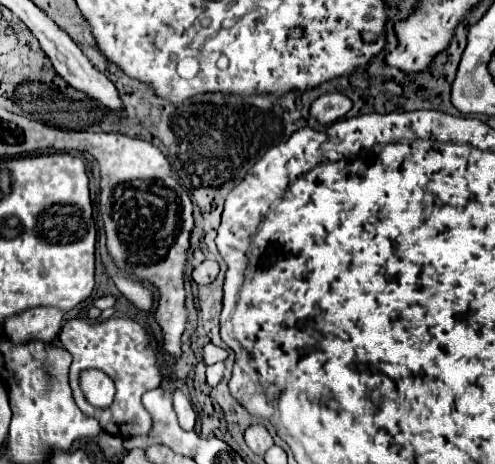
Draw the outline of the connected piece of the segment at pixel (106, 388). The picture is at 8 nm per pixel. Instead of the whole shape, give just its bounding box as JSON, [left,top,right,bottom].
[80,369,114,407]

